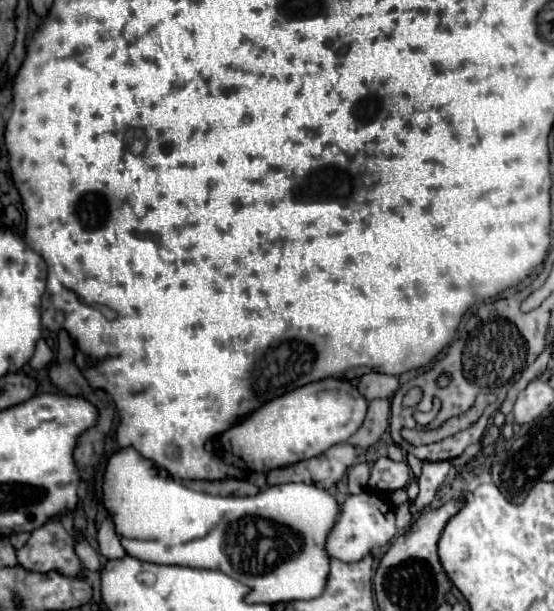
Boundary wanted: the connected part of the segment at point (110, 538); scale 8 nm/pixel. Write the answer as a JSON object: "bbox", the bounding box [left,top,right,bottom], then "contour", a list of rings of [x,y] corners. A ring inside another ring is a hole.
{"bbox":[98,519,126,559],"contour":[[[106,519],[98,529],[98,549],[100,555],[106,559],[120,559],[126,555],[124,547],[120,545],[120,537],[114,531],[112,519]]]}

